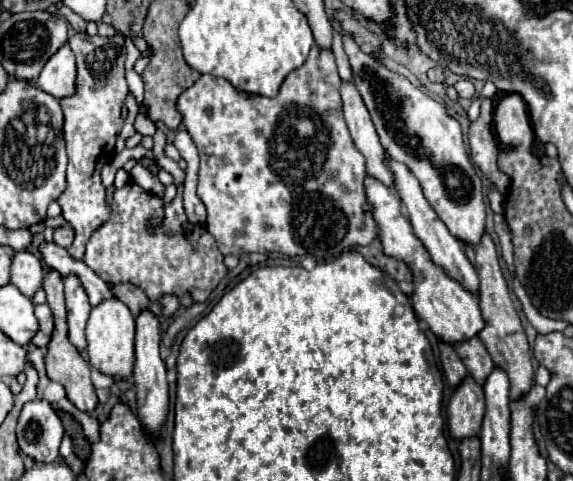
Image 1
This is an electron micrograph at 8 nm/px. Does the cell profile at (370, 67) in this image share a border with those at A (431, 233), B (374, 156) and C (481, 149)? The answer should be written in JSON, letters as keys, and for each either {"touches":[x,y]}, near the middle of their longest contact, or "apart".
{"A":{"touches":[427,200]},"B":{"touches":[370,118]},"C":{"touches":[473,163]}}

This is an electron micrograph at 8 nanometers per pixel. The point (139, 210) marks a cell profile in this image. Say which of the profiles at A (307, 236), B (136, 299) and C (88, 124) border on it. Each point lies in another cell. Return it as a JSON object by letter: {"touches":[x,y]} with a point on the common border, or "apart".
{"A":{"touches":[214,240]},"B":{"touches":[134,286]},"C":{"touches":[97,228]}}

